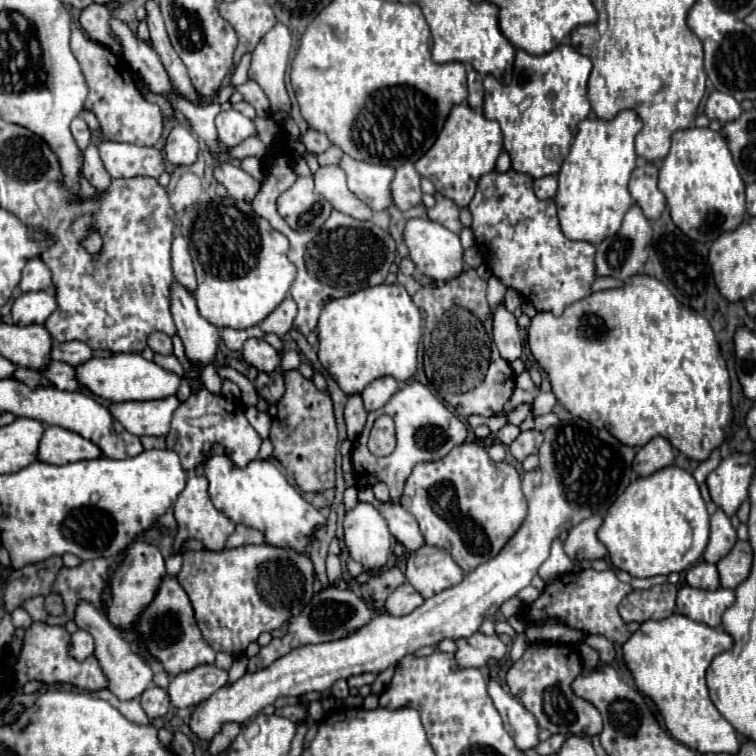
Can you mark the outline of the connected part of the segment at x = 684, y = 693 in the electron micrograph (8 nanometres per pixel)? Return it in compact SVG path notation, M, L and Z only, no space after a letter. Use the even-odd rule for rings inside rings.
M673 613L661 621L643 623L637 633L623 645L627 667L635 677L637 689L653 699L669 733L699 753L739 753L739 737L735 729L715 709L705 671L713 657L733 647L733 637L723 629L713 629L685 615Z

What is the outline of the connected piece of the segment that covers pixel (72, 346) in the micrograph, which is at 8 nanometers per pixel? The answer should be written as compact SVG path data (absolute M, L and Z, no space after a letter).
M65 341L65 343L53 343L51 357L55 361L63 361L69 365L79 365L91 359L91 347L81 341Z

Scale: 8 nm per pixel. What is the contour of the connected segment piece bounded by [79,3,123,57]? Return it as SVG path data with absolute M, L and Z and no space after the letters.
M93 3L93 7L87 7L85 11L81 11L81 17L79 17L83 31L87 31L93 41L105 45L115 55L123 57L123 47L121 47L119 39L113 35L111 25L109 25L109 19L111 19L109 9L107 7L101 7L97 3Z

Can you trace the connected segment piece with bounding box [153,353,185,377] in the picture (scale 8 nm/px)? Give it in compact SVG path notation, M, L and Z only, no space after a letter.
M155 355L155 359L153 359L161 369L165 369L165 371L169 371L169 373L175 373L175 375L179 375L179 377L185 377L185 369L181 367L181 363L177 361L177 357L175 355Z

